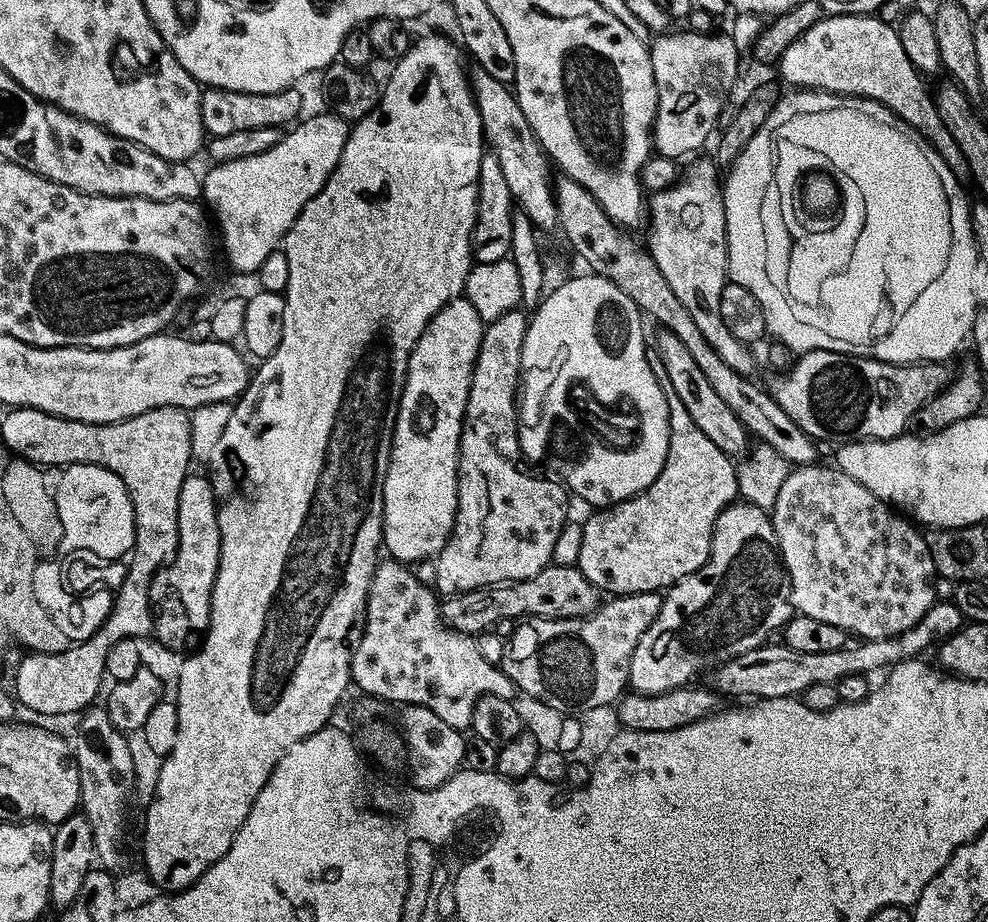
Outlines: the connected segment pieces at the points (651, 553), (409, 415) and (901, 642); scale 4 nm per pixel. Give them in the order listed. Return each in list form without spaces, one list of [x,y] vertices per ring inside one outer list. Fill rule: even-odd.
[[[656,348],[646,350],[647,361],[666,394],[668,413],[670,414],[670,446],[662,474],[650,482],[646,490],[636,496],[623,500],[607,508],[593,511],[589,520],[583,521],[582,550],[580,551],[579,570],[601,593],[629,596],[635,592],[660,592],[677,584],[686,574],[694,574],[708,561],[712,552],[712,531],[718,514],[737,499],[736,464],[733,459],[714,446],[705,434],[702,434],[697,423],[690,418],[682,406],[665,364]]]
[[[465,298],[450,300],[426,326],[422,338],[414,346],[408,359],[408,373],[400,395],[400,409],[392,431],[392,453],[384,475],[384,534],[383,547],[393,560],[409,566],[439,556],[452,535],[458,506],[458,458],[460,435],[464,429],[466,398],[474,374],[480,343],[486,324],[478,310]]]
[[[945,598],[932,605],[930,610],[926,610],[926,614],[922,614],[922,618],[918,622],[914,622],[914,626],[910,626],[910,630],[906,630],[897,636],[887,636],[886,638],[878,638],[877,640],[857,639],[855,642],[848,642],[843,648],[833,651],[827,651],[820,654],[808,654],[805,651],[790,649],[785,643],[770,645],[767,642],[760,645],[754,650],[746,650],[746,654],[742,654],[738,658],[734,658],[730,662],[720,664],[711,673],[711,687],[717,693],[728,696],[748,696],[744,698],[755,698],[756,700],[773,700],[774,698],[782,698],[783,696],[799,697],[802,692],[815,683],[835,684],[836,681],[846,678],[850,674],[873,674],[879,668],[883,670],[891,670],[897,664],[901,664],[904,660],[915,660],[923,657],[927,648],[935,649],[937,646],[949,640],[956,632],[959,632],[965,623],[965,618],[959,612],[959,608],[951,599]]]

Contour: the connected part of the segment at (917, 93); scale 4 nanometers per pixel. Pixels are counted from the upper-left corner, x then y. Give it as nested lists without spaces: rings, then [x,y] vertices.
[[[840,15],[815,23],[780,56],[778,69],[783,80],[794,88],[834,92],[836,95],[858,96],[880,102],[919,132],[952,173],[960,178],[967,177],[969,162],[942,122],[935,99],[924,84],[925,79],[906,55],[897,29],[880,18],[875,15]]]

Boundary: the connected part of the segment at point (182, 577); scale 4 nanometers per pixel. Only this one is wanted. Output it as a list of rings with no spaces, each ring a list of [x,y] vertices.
[[[207,475],[184,477],[178,494],[178,546],[176,554],[154,574],[148,590],[152,608],[152,632],[170,649],[184,650],[207,629],[212,587],[220,561],[220,531],[216,499]]]

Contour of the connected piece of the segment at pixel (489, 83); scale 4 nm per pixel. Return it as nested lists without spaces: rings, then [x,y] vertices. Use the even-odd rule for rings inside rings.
[[[477,67],[471,69],[470,83],[472,95],[476,98],[476,109],[480,111],[487,147],[491,155],[498,158],[502,174],[506,174],[506,186],[510,186],[515,207],[525,212],[536,230],[541,233],[556,232],[559,222],[556,197],[550,180],[548,184],[548,172],[544,169],[549,158],[534,130],[530,130],[530,122],[526,122],[526,114],[522,114],[522,106],[518,106],[515,91]]]

